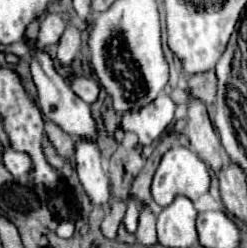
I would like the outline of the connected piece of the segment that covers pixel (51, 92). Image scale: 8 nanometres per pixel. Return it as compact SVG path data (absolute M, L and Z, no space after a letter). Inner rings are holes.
M39 18L33 20L29 24L29 28L25 30L25 40L29 44L29 48L33 48L33 54L31 54L31 76L33 76L33 82L37 86L37 102L41 106L41 112L45 114L47 120L55 122L57 126L61 126L65 132L69 134L75 134L77 138L95 138L95 122L91 118L91 112L89 112L89 104L85 104L67 84L67 80L55 70L53 66L53 58L37 48L37 32L39 32Z

